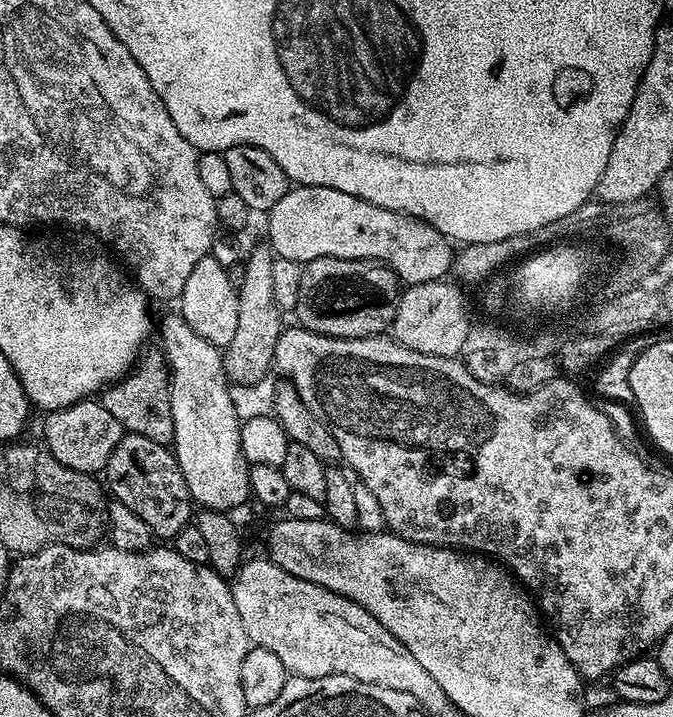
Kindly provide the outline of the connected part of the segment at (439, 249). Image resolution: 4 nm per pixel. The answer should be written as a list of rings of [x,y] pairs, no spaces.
[[[306,184],[289,187],[284,196],[276,199],[276,205],[267,213],[266,220],[269,240],[267,243],[273,253],[282,258],[297,260],[302,266],[323,256],[347,260],[375,260],[387,264],[405,285],[410,285],[447,277],[454,255],[454,248],[448,237],[434,230],[434,226],[430,226],[426,221],[394,210],[386,210],[382,206],[374,206],[362,198],[342,194],[342,190],[326,186]]]

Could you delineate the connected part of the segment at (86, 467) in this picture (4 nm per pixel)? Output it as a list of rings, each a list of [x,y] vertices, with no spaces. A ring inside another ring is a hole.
[[[96,398],[80,400],[49,412],[43,418],[43,447],[55,460],[62,462],[62,466],[79,472],[103,473],[104,467],[110,462],[110,454],[114,454],[114,446],[118,446],[118,442],[126,435],[118,418],[114,418],[114,414],[110,414],[110,410],[106,410],[106,406],[102,406]]]

